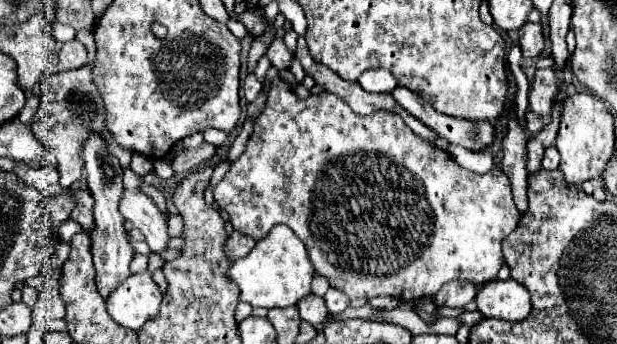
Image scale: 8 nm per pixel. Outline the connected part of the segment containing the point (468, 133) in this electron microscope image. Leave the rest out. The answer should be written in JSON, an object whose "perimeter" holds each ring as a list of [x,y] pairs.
{"perimeter":[[[398,85],[392,89],[392,97],[414,117],[422,119],[438,137],[446,137],[452,145],[462,145],[472,151],[484,151],[494,141],[494,127],[490,123],[472,123],[458,121],[456,117],[446,117],[438,113],[428,101],[422,101],[414,91]]]}

